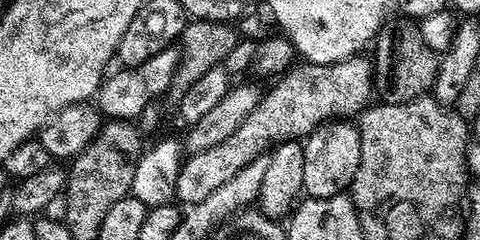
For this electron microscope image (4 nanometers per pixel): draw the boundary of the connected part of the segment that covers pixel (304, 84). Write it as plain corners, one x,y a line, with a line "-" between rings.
364,56
342,58
339,62
332,63
331,66
304,62
285,70
269,86
272,87
266,90
260,103
246,116
246,120
240,125
238,132
234,132
234,136
226,136
222,144
214,148
206,148
197,154
188,154
183,159
176,188
176,198
181,203
191,204
198,200
206,200
210,192
226,184
226,180
230,180
230,176
246,168
246,164
250,164
265,152
271,151
274,144
303,139
329,120
348,120
359,115
374,98
374,66
369,59
367,62

